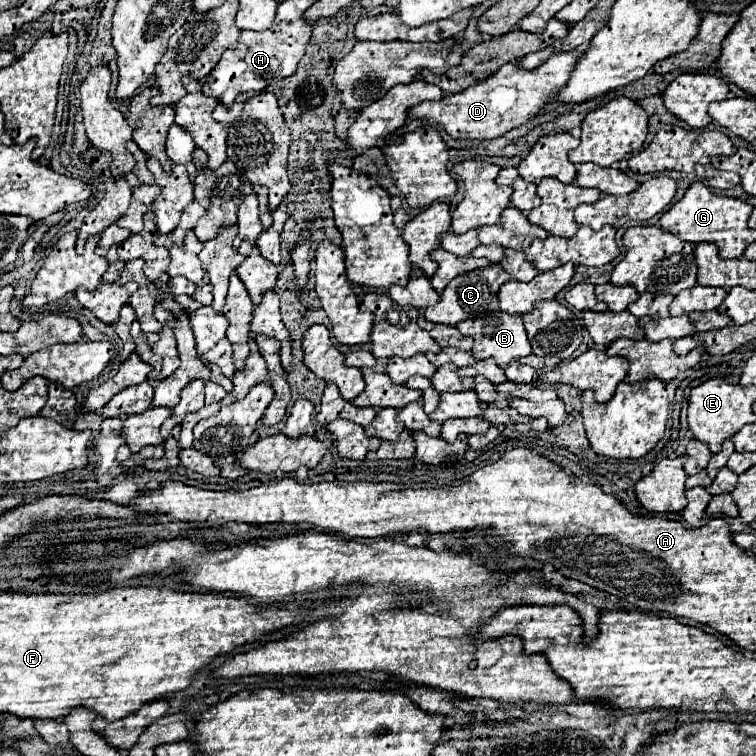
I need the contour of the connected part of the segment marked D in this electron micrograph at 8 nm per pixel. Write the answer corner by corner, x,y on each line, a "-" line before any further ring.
575,51
557,53
557,55
551,55
541,67
537,67
533,71
525,71
513,63
507,63
497,73
493,73
481,81
475,81
465,91
445,95
445,99
441,99
441,101
425,101
417,107
411,107
409,117
435,121
455,139
499,137
499,135
507,133
509,129
519,127
527,119
541,113
541,109
549,103
549,95
559,91
567,83
569,75
577,63
577,57
579,57
579,53
575,53

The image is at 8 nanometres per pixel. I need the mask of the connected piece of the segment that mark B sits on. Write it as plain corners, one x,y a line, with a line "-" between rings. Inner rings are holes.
497,313
497,315
491,315
491,317
477,317
477,319
467,319
467,321
461,321
457,325
457,329
461,331
461,335
465,337
471,337
475,343
473,343
473,357
475,359
487,359
487,357
493,357
497,361
497,365
501,369
507,369
509,361
513,359
519,359
519,357
525,357
525,355
531,355
531,343
529,343
529,337
527,337
527,331
521,323
521,315
509,315
509,313

